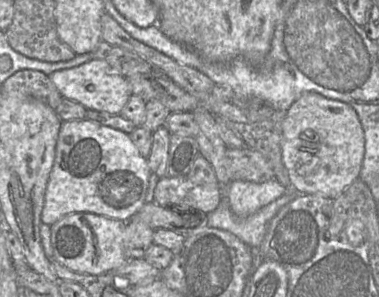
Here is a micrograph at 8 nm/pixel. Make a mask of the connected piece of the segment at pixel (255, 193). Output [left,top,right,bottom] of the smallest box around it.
[223,178,288,217]

